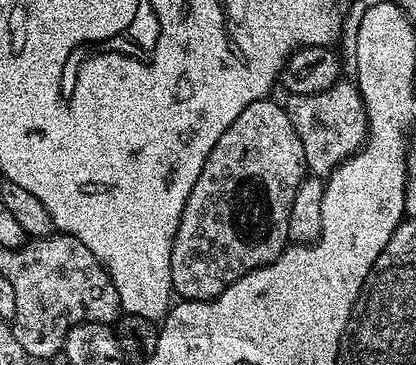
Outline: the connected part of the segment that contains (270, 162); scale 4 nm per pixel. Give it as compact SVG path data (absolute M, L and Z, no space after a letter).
M272 100L250 103L250 107L246 107L246 111L242 111L226 131L222 131L222 139L214 143L214 151L210 151L206 167L202 167L202 175L198 175L194 191L190 191L190 199L186 199L170 255L172 288L177 298L213 301L222 295L227 285L242 279L242 275L274 263L289 244L290 207L298 187L304 182L306 166L302 139L298 139L294 123L290 123L287 108Z

